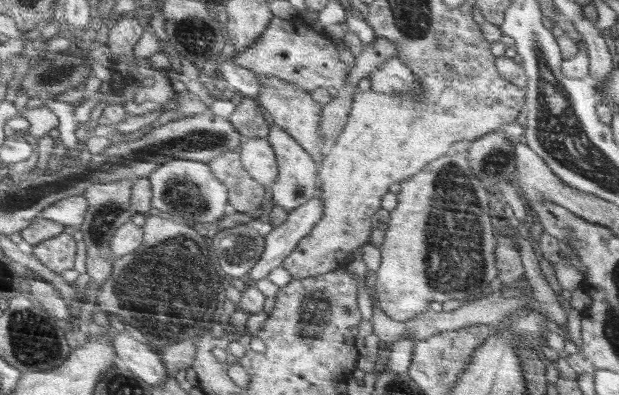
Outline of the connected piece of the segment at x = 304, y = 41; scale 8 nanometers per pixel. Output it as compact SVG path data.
M273 16L272 23L262 36L248 49L236 51L231 61L255 74L274 75L294 85L300 85L310 94L318 87L340 91L345 86L350 68L338 59L338 51L330 43L328 34L322 37L314 33L308 25L304 25L304 19L300 21L297 17L285 20Z

